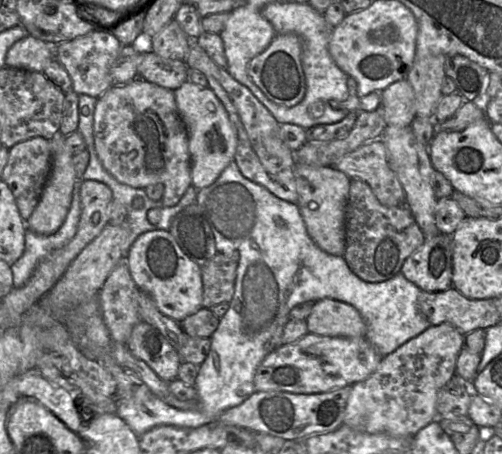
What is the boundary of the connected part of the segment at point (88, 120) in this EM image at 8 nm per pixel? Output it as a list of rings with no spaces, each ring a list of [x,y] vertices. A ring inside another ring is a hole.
[[[80,94],[78,99],[77,130],[82,134],[86,150],[90,153],[82,178],[106,184],[113,193],[113,200],[126,207],[129,235],[123,243],[123,257],[126,259],[138,236],[152,230],[169,230],[173,218],[194,202],[211,227],[217,252],[226,256],[239,255],[233,298],[210,337],[211,349],[199,366],[194,385],[198,392],[199,410],[179,410],[155,396],[144,383],[136,385],[131,381],[124,368],[113,358],[112,339],[104,324],[97,296],[66,312],[83,317],[85,332],[80,339],[80,350],[88,358],[99,361],[115,379],[116,414],[136,435],[140,437],[161,425],[197,428],[217,420],[225,410],[242,404],[256,391],[254,378],[261,362],[282,345],[289,313],[298,304],[329,298],[353,306],[366,324],[365,337],[382,357],[431,326],[418,309],[417,299],[421,290],[415,284],[400,272],[384,282],[368,283],[361,280],[350,270],[343,256],[330,255],[314,243],[297,204],[276,197],[265,187],[244,177],[234,160],[210,186],[200,190],[190,186],[179,202],[170,207],[164,206],[161,200],[151,200],[142,188],[117,181],[103,167],[94,146],[93,124],[97,99],[87,94]],[[135,197],[142,198],[141,208],[132,206]],[[151,209],[161,210],[161,219],[157,224],[148,220],[148,211]]]

